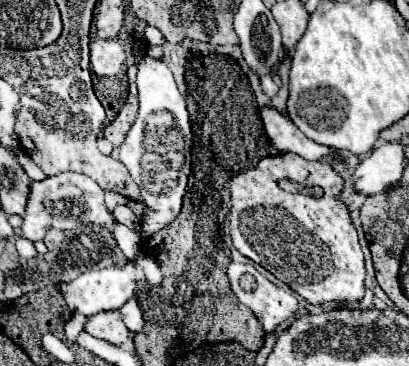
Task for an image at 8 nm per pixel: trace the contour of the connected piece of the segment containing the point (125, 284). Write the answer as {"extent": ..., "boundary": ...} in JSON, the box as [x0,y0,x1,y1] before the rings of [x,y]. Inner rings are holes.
{"extent":[61,261,143,319],"boundary":[[[129,261],[125,267],[107,267],[101,271],[83,273],[71,283],[63,283],[61,293],[73,313],[81,313],[89,319],[103,311],[117,311],[127,299],[133,297],[139,281],[143,281],[143,271],[135,261]]]}

